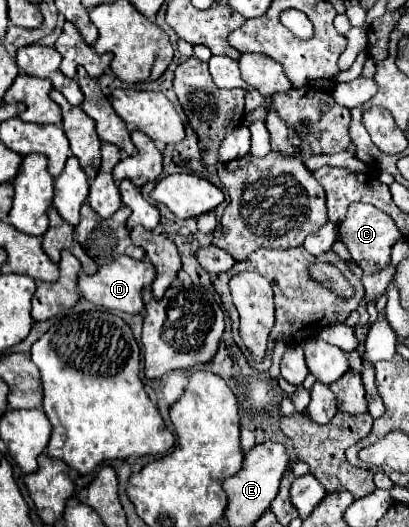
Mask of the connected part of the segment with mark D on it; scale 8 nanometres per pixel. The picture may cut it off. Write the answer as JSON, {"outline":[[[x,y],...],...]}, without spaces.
{"outline":[[[121,255],[117,259],[113,259],[111,263],[99,267],[99,271],[95,275],[79,275],[79,293],[83,299],[87,299],[89,303],[109,309],[109,311],[123,311],[123,313],[143,313],[143,299],[141,299],[141,291],[143,287],[151,285],[155,279],[155,267],[149,261],[137,261],[131,259],[127,255]]]}

